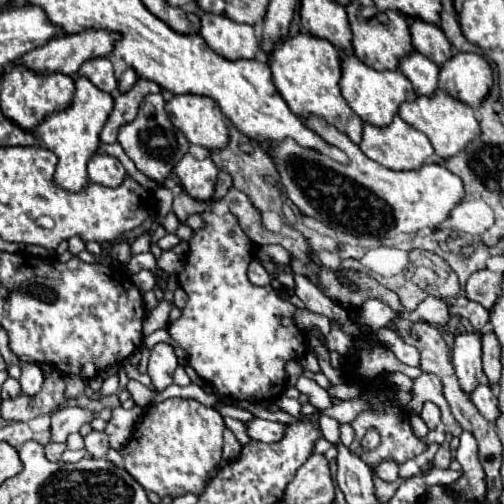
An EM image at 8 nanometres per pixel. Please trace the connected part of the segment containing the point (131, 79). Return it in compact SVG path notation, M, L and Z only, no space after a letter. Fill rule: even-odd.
M128 68L128 70L122 74L120 82L118 82L118 90L120 90L120 92L128 92L128 90L134 86L134 82L136 82L136 72L134 72L132 68Z

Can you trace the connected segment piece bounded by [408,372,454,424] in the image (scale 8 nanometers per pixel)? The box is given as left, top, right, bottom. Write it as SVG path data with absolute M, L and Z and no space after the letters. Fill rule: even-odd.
M424 372L420 378L414 380L414 388L412 388L412 402L408 404L408 410L410 412L420 412L422 410L422 402L434 402L440 406L442 410L442 422L444 424L454 424L454 416L448 408L448 402L442 394L442 382L436 374L430 374L430 372Z

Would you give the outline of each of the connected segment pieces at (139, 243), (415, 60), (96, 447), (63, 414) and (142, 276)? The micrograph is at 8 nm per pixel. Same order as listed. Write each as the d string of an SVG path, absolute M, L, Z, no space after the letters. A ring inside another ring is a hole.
M149 232L143 233L133 243L131 243L130 251L131 256L134 254L144 253L150 251L150 238Z
M416 50L400 60L398 70L410 78L416 94L434 94L438 88L438 66Z
M92 430L92 432L84 438L84 442L86 442L86 450L88 450L94 458L104 458L106 452L110 450L106 432L94 432L94 430Z
M66 406L52 414L52 440L66 442L68 434L78 432L84 424L90 424L96 418L94 412L78 406Z
M140 270L138 274L132 276L132 282L138 286L140 292L148 292L148 290L156 288L156 276L150 270Z

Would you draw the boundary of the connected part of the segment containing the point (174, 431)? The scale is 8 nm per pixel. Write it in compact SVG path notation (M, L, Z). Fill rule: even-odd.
M168 398L156 406L150 406L140 424L136 426L136 432L132 434L130 442L124 446L122 454L124 458L128 458L128 462L124 462L126 472L140 482L140 486L144 490L156 492L158 496L184 496L184 494L196 494L200 496L204 492L204 488L210 482L210 474L222 464L222 434L224 434L226 426L222 416L208 406L202 406L196 400L186 400L186 398Z

